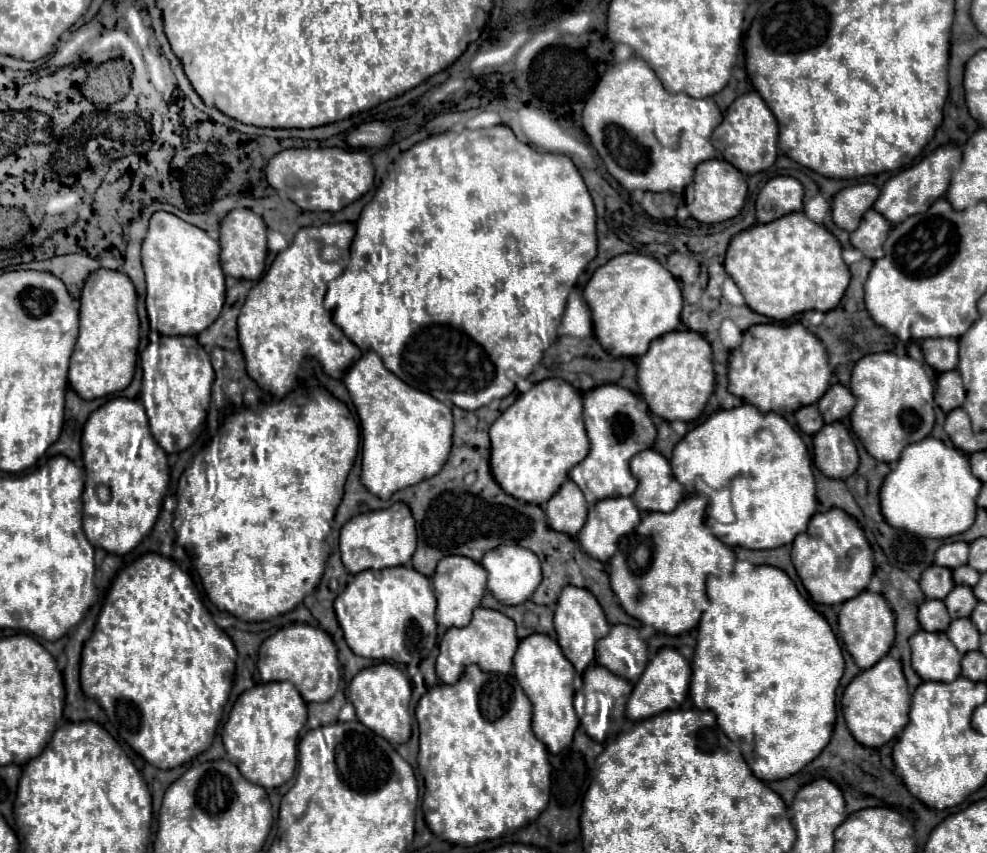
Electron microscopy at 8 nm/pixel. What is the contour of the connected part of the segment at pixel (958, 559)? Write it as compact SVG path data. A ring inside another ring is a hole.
M949 542L937 550L935 564L955 570L957 566L967 564L967 558L969 558L969 544L967 542Z

